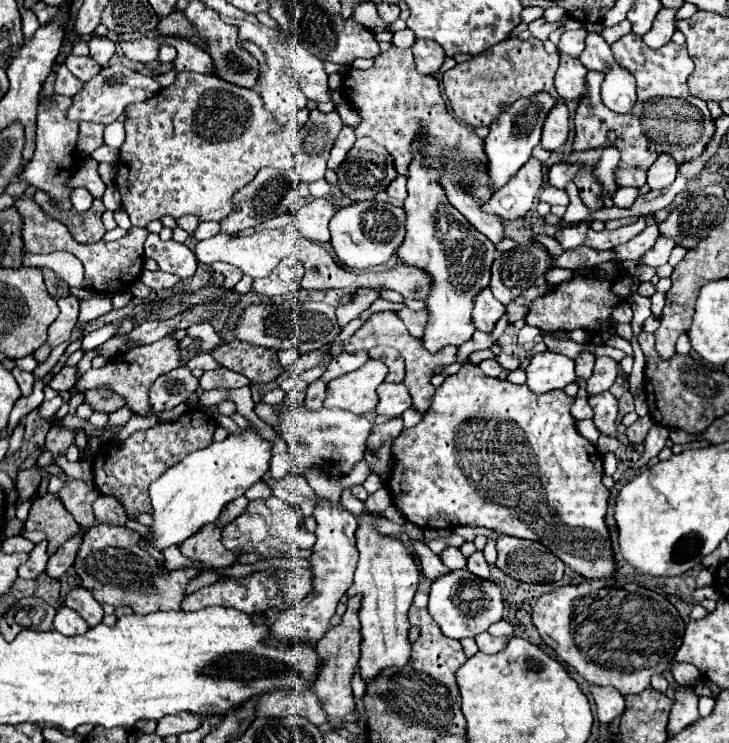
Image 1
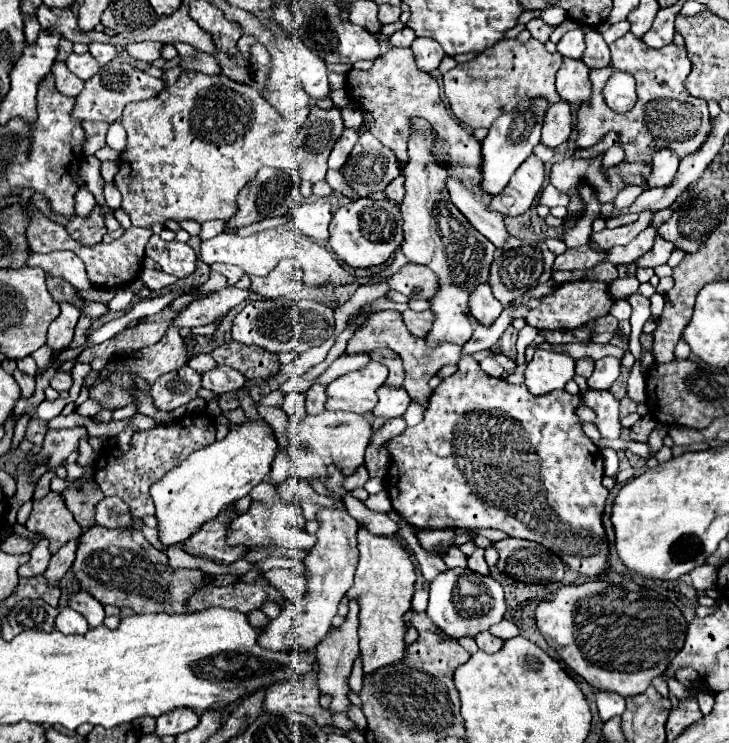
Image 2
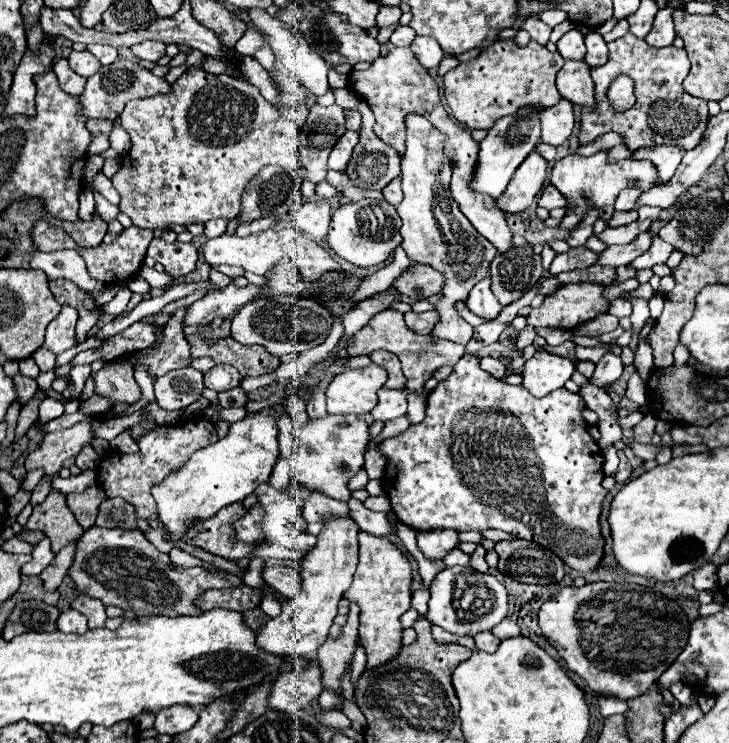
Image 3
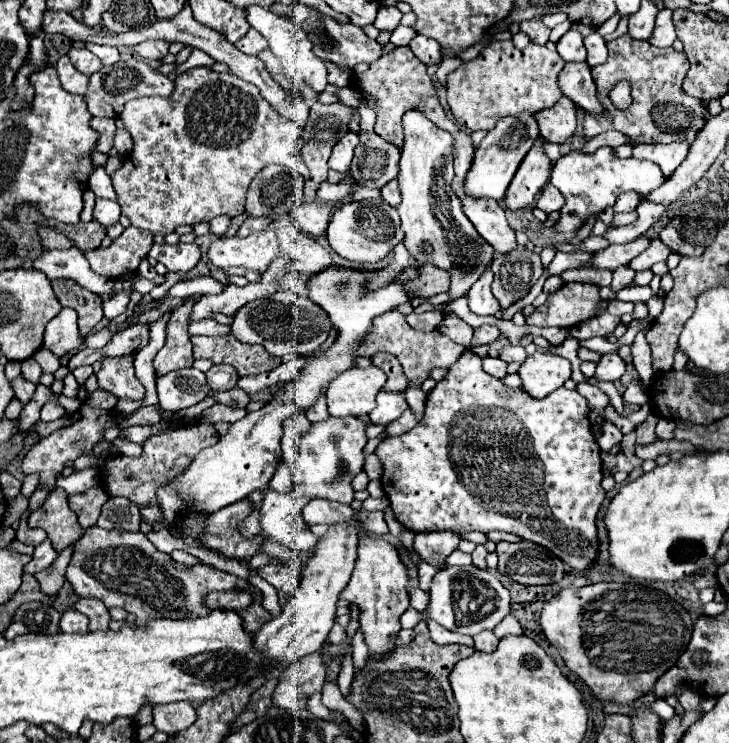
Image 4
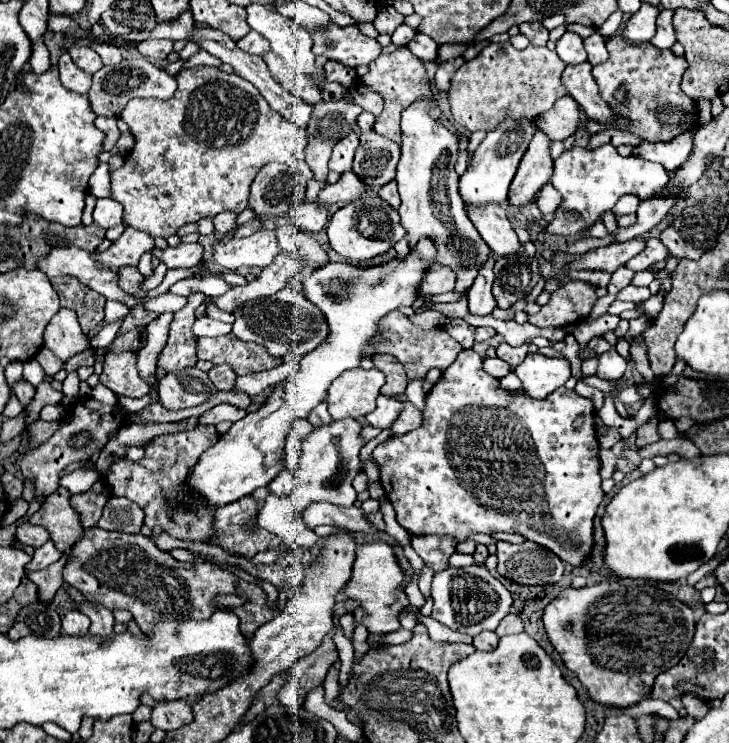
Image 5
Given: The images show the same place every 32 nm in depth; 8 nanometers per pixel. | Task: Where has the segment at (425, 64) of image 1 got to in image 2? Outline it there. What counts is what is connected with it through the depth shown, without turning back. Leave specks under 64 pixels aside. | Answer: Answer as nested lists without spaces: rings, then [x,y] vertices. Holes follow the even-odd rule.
[[[416,38],[410,48],[416,56],[416,62],[418,62],[420,70],[424,70],[424,72],[436,70],[440,66],[442,58],[444,58],[444,50],[432,38]]]

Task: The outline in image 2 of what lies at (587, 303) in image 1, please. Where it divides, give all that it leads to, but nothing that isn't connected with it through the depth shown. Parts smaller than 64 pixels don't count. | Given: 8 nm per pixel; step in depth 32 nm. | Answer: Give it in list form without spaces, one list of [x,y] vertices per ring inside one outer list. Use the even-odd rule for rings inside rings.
[[[568,282],[562,286],[556,286],[556,290],[550,296],[544,296],[538,308],[532,308],[526,316],[526,322],[538,330],[574,330],[584,326],[590,320],[596,320],[604,314],[608,314],[612,306],[612,298],[606,294],[608,284],[600,282]]]

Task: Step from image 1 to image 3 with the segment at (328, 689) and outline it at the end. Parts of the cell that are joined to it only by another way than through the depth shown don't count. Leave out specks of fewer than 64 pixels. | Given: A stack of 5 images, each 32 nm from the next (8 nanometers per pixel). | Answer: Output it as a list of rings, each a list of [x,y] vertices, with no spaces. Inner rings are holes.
[[[350,604],[348,622],[342,628],[340,640],[326,640],[318,648],[318,660],[324,670],[322,684],[324,688],[334,688],[340,692],[340,676],[344,674],[348,662],[352,660],[354,648],[356,648],[356,636],[358,636],[358,608],[356,604]]]

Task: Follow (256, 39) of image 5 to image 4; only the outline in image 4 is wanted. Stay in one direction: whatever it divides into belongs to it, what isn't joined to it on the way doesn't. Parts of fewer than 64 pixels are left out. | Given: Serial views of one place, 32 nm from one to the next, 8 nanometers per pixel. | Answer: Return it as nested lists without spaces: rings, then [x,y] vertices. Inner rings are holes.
[[[252,28],[248,30],[248,34],[240,42],[240,50],[244,54],[260,54],[266,48],[268,48],[268,42],[256,30],[252,30]]]

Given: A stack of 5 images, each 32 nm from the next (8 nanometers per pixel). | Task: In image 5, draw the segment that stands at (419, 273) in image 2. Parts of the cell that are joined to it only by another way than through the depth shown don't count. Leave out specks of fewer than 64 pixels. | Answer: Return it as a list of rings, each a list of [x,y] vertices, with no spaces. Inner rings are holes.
[[[432,266],[428,270],[428,276],[424,280],[424,284],[420,284],[420,296],[424,294],[442,294],[442,292],[450,292],[456,284],[456,274],[452,268],[448,266]]]

